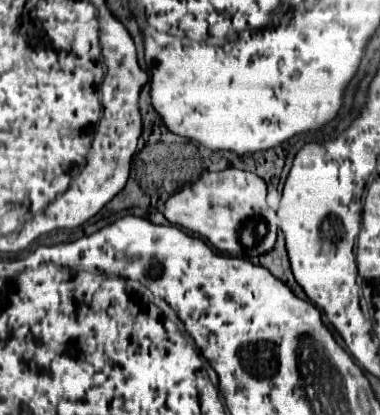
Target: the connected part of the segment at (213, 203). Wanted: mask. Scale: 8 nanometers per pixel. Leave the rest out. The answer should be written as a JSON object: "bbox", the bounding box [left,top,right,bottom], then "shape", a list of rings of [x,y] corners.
{"bbox":[164,168,278,258],"shape":[[[236,168],[202,174],[194,184],[166,200],[164,216],[170,224],[200,234],[220,252],[254,258],[274,248],[278,218],[266,204],[266,184],[260,176]]]}

